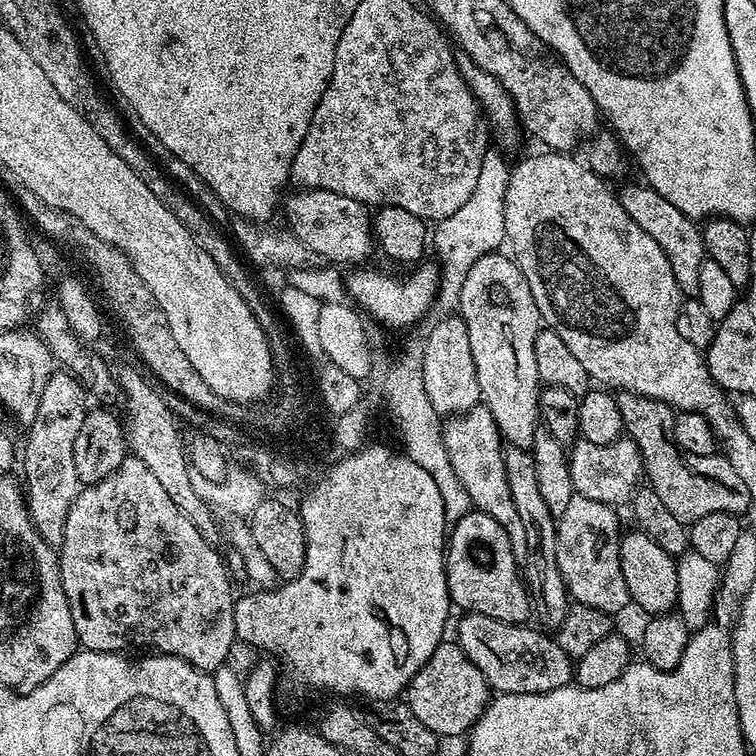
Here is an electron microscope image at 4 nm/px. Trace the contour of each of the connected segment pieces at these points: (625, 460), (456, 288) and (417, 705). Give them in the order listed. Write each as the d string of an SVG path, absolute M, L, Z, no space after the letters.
M627 438L615 440L612 444L595 444L577 439L568 452L568 469L575 495L594 498L594 502L613 506L627 505L636 489L641 487L644 476L640 448Z
M490 150L482 158L482 167L478 169L478 183L470 194L470 199L462 205L462 210L454 210L450 218L442 218L434 224L434 252L440 255L440 289L436 291L436 300L428 315L420 321L418 328L427 334L438 322L453 315L459 309L462 282L466 282L466 274L470 274L470 266L478 262L478 258L489 256L497 251L506 240L506 216L504 199L508 185L510 164L504 161L505 153Z
M455 642L440 643L434 654L430 654L426 666L414 674L406 689L406 703L423 725L435 732L460 736L472 731L489 699L490 689L486 678L482 678L482 670L466 658L460 645Z

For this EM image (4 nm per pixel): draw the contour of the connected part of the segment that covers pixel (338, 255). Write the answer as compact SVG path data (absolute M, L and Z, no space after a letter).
M300 188L288 198L285 197L282 212L286 214L287 227L295 236L302 239L306 246L322 254L329 263L356 266L369 261L366 259L371 256L372 250L375 251L376 242L369 209L356 199L346 198L334 191Z

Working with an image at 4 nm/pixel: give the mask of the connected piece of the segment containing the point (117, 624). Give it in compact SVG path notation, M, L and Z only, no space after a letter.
M128 454L125 460L112 474L106 476L100 482L81 487L80 492L74 498L74 502L70 506L70 514L66 514L66 534L62 534L62 542L58 546L58 555L60 557L60 581L62 582L62 590L66 594L66 602L70 602L70 618L74 618L74 630L76 631L76 638L81 649L89 652L119 652L121 654L127 653L127 648L144 648L140 650L151 650L156 654L163 654L166 656L177 656L186 662L190 662L198 670L207 672L209 674L215 673L216 669L220 668L229 659L228 655L232 652L232 644L237 643L236 631L234 630L234 581L229 573L228 567L224 564L224 557L218 551L217 545L212 544L208 539L201 534L198 526L194 526L194 522L190 522L190 518L186 518L186 514L182 514L182 510L178 510L178 506L174 506L174 501L170 499L170 494L166 494L166 489L158 483L158 478L154 478L153 472L149 470L137 456Z

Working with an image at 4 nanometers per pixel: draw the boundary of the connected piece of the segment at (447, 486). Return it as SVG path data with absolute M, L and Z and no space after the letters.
M412 336L404 344L404 349L396 356L396 364L392 364L384 372L384 381L380 384L380 392L384 395L384 404L388 407L388 416L400 435L399 443L402 451L438 486L438 494L442 494L442 506L449 522L455 522L467 512L473 511L470 494L458 482L458 474L454 474L454 468L450 466L450 456L446 454L444 446L444 433L442 431L442 418L430 406L430 400L426 398L426 384L422 382L422 354L424 353L425 337Z

